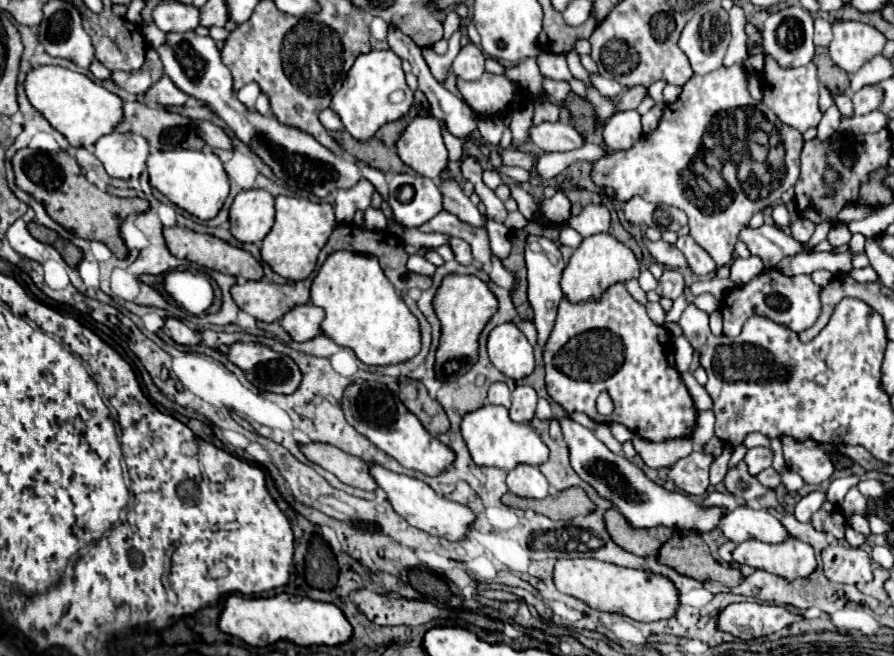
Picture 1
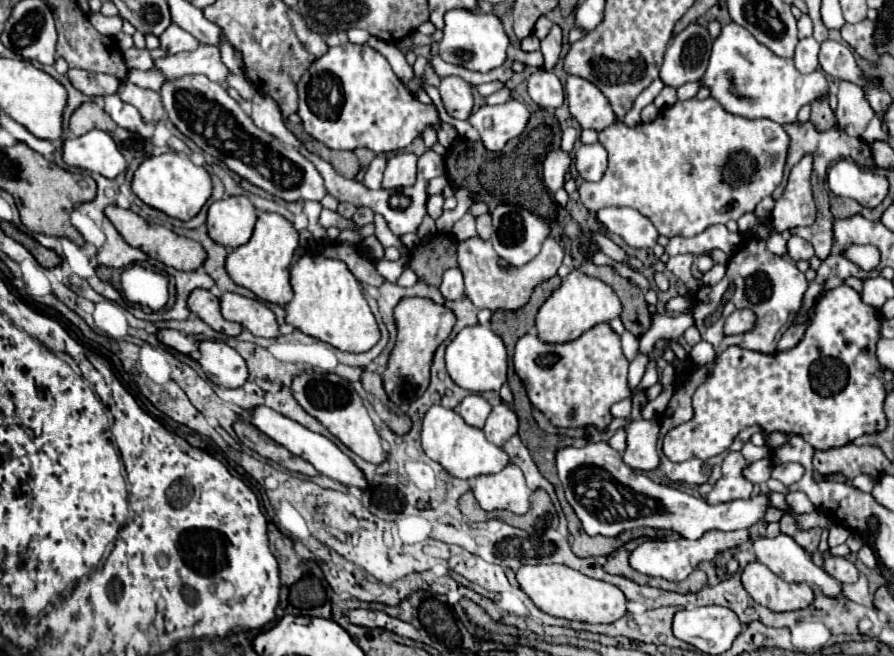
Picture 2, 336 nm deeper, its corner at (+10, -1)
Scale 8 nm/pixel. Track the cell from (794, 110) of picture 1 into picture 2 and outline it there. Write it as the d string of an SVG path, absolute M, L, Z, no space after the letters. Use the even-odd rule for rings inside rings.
M728 23L728 25L722 27L720 37L714 41L706 73L702 75L700 81L682 85L678 89L678 99L692 99L692 97L696 97L700 87L708 87L710 89L710 97L716 99L720 103L720 107L724 111L732 113L732 115L740 115L740 117L746 117L746 119L770 119L770 121L776 121L780 125L794 123L802 105L820 99L822 93L828 93L828 81L826 81L822 71L814 71L814 73L808 73L808 75L800 73L794 67L792 59L784 59L784 57L774 55L766 45L758 43L754 39L754 35L750 35L744 27L738 27L736 23Z

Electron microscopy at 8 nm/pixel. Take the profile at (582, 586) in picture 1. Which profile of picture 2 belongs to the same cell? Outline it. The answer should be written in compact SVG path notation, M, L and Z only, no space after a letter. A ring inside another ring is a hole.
M522 565L516 571L516 581L532 603L552 617L582 623L614 623L626 615L626 597L618 591L618 587L586 577L566 565Z

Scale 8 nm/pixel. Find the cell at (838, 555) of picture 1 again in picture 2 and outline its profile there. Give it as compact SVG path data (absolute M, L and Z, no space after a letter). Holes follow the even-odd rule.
M826 557L824 559L824 571L834 577L840 583L856 583L858 581L858 571L852 561L846 557Z

